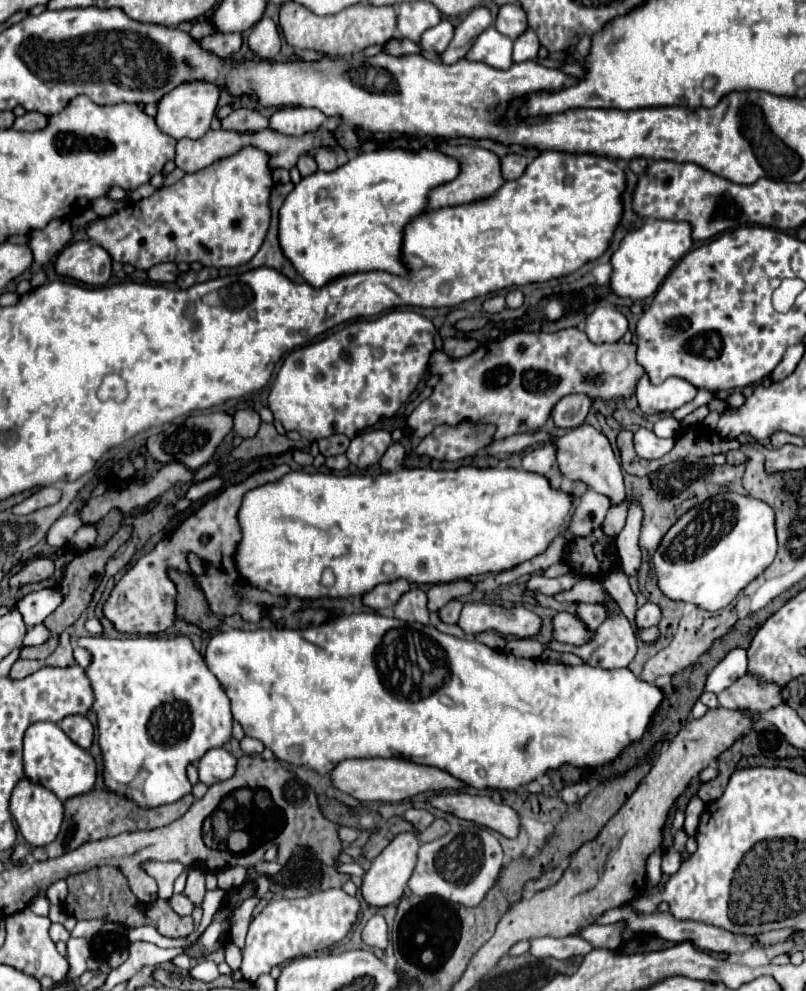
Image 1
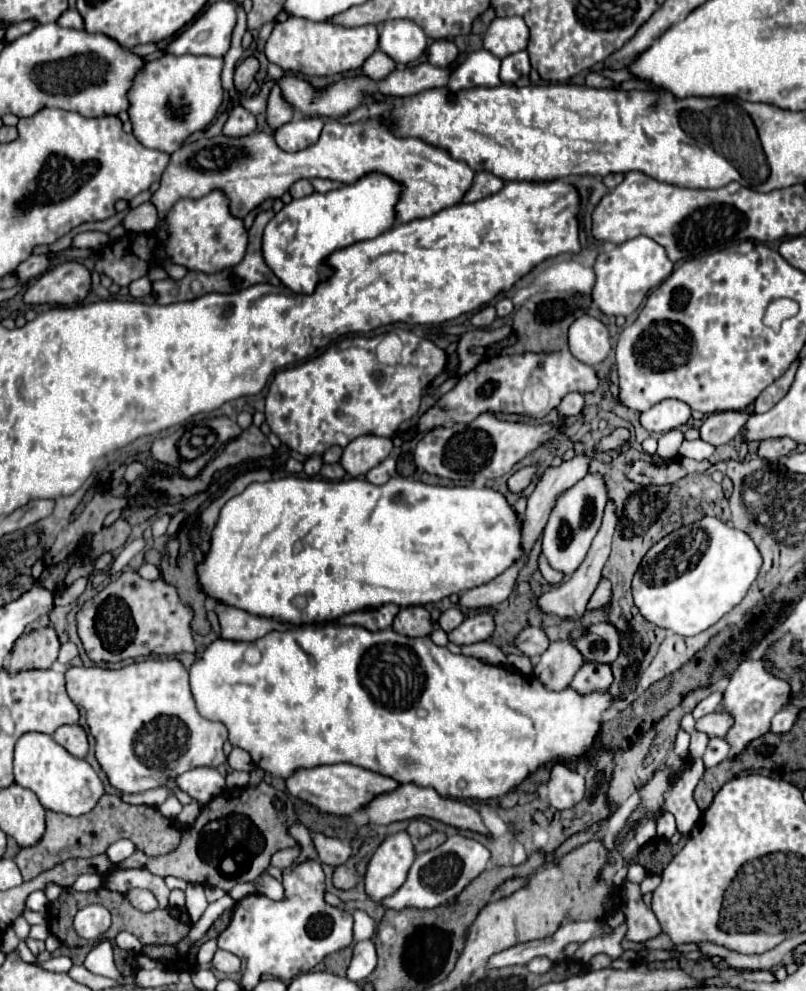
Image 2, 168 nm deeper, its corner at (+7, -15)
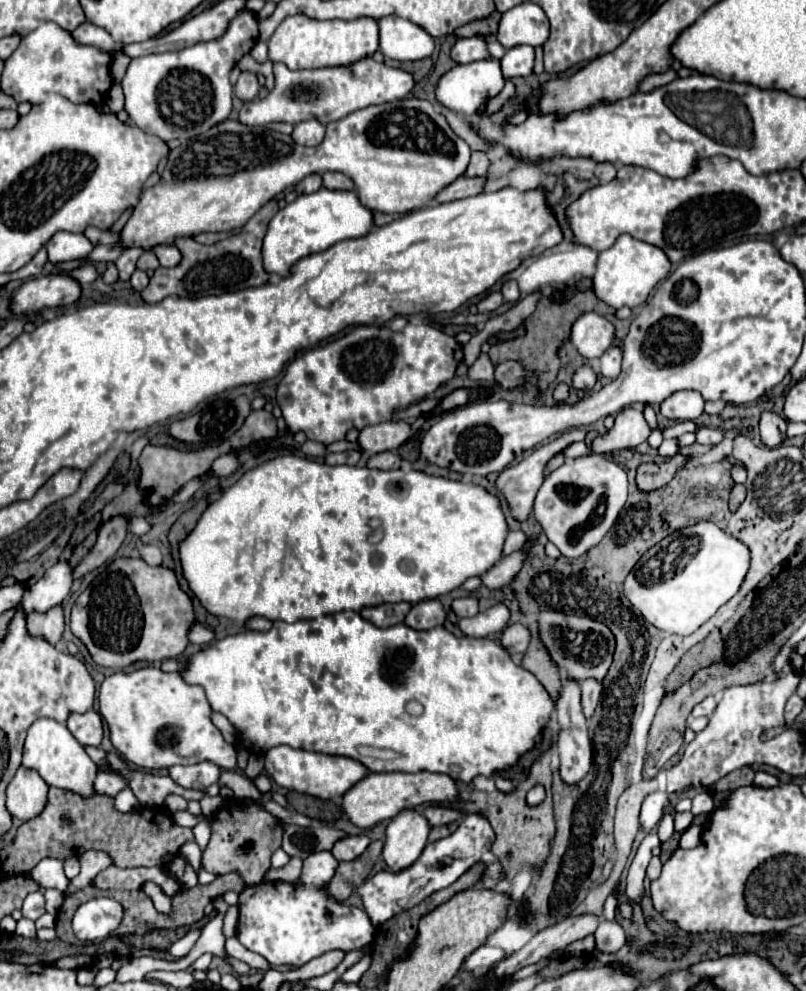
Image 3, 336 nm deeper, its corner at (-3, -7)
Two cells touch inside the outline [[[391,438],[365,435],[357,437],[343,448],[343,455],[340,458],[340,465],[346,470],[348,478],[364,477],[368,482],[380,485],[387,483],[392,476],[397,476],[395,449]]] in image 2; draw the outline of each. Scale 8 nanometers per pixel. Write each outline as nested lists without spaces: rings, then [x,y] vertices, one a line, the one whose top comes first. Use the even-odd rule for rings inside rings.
[[[365,435],[357,437],[350,442],[347,447],[343,448],[343,455],[340,458],[340,465],[346,470],[348,478],[365,477],[370,469],[382,463],[388,456],[393,455],[395,449],[392,445],[391,438]]]
[[[388,456],[382,463],[370,469],[364,479],[376,485],[387,483],[392,476],[397,476],[396,465],[396,457]]]

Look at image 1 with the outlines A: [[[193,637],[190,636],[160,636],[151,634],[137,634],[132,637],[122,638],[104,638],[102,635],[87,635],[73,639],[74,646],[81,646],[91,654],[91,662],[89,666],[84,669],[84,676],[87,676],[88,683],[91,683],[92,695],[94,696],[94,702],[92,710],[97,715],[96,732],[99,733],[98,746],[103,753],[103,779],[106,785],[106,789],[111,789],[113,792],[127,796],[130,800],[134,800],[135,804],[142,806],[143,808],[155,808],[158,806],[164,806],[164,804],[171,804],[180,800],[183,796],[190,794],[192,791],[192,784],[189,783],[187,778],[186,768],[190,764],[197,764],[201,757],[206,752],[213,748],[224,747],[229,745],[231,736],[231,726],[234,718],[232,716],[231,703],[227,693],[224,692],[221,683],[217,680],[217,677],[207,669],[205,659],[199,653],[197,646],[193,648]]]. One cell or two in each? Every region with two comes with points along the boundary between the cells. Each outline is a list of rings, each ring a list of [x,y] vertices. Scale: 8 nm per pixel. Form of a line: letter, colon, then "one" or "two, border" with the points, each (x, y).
A: one

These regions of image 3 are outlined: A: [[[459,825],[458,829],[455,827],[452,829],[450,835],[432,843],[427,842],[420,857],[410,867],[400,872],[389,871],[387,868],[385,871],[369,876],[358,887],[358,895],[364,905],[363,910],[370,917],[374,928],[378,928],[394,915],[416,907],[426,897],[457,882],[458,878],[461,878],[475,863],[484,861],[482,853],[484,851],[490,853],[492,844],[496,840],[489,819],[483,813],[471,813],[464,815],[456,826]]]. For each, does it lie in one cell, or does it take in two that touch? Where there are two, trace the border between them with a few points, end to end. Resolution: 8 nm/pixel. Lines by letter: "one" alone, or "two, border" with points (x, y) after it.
A: one

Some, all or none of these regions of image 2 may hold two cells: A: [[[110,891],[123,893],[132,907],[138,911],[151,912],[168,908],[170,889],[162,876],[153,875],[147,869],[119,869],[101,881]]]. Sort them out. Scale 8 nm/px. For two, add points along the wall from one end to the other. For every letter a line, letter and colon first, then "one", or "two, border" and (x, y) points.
A: two, border (125, 894), (132, 888), (145, 888), (151, 892), (157, 901), (158, 907)

